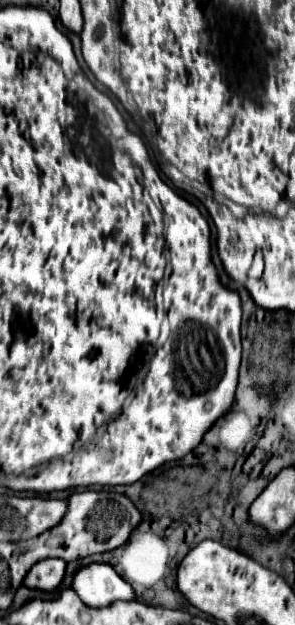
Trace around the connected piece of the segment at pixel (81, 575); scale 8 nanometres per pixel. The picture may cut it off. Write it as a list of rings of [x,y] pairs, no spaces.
[[[91,563],[75,571],[71,589],[89,607],[105,607],[115,601],[131,601],[133,589],[111,565]]]

